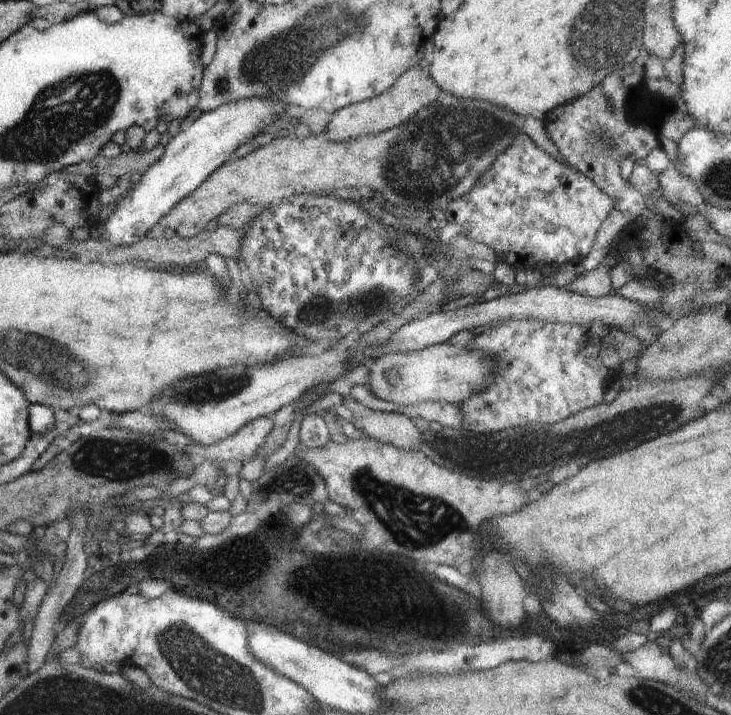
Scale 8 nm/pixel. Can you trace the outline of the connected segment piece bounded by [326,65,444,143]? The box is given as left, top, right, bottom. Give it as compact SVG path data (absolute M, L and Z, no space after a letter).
M422 65L408 68L393 84L379 96L360 102L358 104L346 106L342 110L334 112L334 117L330 120L326 130L327 138L338 143L374 135L388 131L389 129L401 126L412 116L416 115L423 107L432 105L440 99L440 94L444 93L431 76L422 74Z

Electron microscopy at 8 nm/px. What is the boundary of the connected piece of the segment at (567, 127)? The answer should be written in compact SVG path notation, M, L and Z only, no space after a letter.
M609 75L605 80L598 83L591 92L580 96L577 100L568 102L567 104L554 108L546 114L544 118L544 127L548 137L557 147L563 160L575 168L580 173L583 173L587 178L590 178L601 192L604 192L609 198L612 198L615 203L615 208L622 212L625 217L629 217L626 222L628 224L644 223L648 216L652 216L646 206L646 199L643 195L633 188L630 182L626 182L621 176L620 161L626 157L631 157L636 163L643 163L648 157L648 154L653 149L660 146L659 134L653 126L641 127L631 124L634 118L630 116L635 103L631 100L631 90L628 90L623 84L623 80L618 75Z

